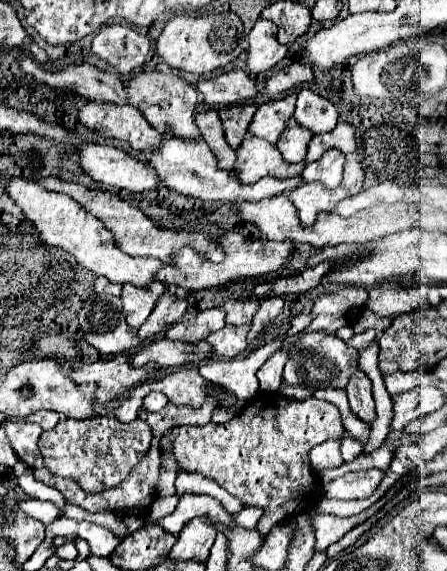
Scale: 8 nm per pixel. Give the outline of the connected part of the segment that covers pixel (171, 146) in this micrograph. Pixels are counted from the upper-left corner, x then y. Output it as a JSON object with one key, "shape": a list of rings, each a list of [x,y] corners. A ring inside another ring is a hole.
{"shape":[[[169,132],[161,134],[161,146],[159,146],[159,150],[153,150],[149,154],[149,164],[157,170],[163,186],[167,186],[169,190],[175,190],[179,194],[187,194],[187,196],[201,198],[201,200],[231,200],[231,202],[249,200],[249,202],[259,202],[263,198],[279,196],[283,192],[289,192],[289,190],[297,188],[299,184],[303,184],[301,178],[289,178],[289,180],[263,178],[255,184],[241,186],[235,176],[231,176],[227,170],[217,168],[217,160],[215,160],[213,152],[209,150],[209,146],[203,140],[193,142],[193,140],[185,140],[185,138],[173,138],[173,134],[169,134]]]}

